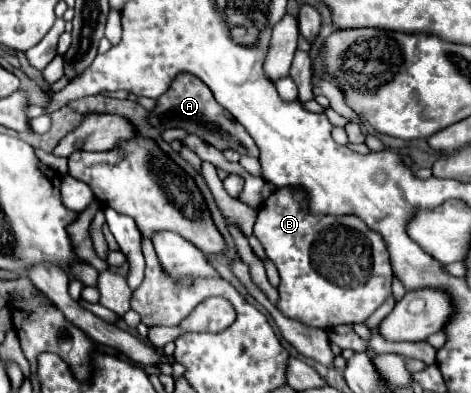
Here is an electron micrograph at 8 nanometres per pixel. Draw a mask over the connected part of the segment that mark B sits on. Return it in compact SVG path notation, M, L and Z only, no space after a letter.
M281 188L275 190L257 214L253 234L265 248L267 256L279 270L279 302L277 310L309 328L335 328L341 324L361 324L369 318L389 296L393 272L389 264L389 254L385 252L385 242L373 230L369 230L355 216L313 216L307 212L305 196L301 190Z

